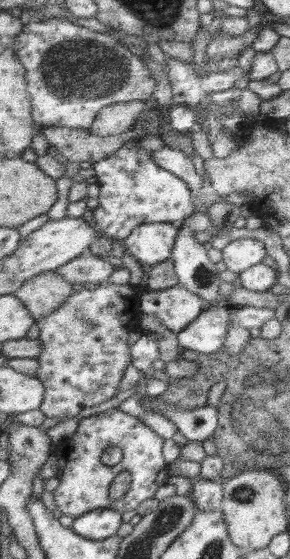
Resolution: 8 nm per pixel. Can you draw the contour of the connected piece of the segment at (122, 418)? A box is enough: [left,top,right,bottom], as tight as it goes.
[53,408,170,519]

